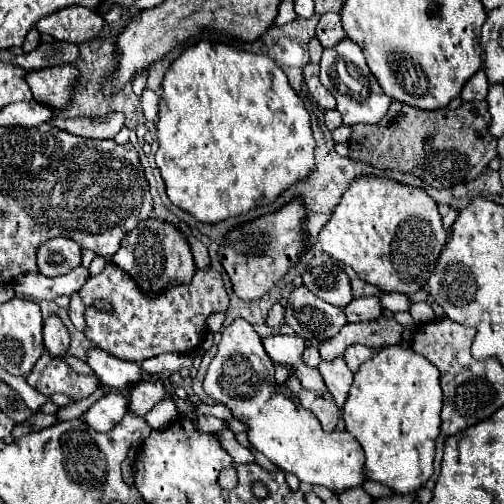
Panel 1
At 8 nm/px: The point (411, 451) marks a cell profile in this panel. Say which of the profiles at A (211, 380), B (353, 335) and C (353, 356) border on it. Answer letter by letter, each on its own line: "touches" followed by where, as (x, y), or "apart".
A: touches (362, 449)
B: touches (387, 344)
C: touches (364, 362)

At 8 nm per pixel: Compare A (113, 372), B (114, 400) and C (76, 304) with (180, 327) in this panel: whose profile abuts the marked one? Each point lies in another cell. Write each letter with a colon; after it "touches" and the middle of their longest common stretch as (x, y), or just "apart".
A: touches (116, 356)
B: apart
C: touches (83, 311)

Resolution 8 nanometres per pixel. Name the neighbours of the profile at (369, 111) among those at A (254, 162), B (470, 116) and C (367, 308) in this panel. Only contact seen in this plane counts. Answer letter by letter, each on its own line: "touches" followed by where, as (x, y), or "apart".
A: apart
B: touches (377, 121)
C: apart

